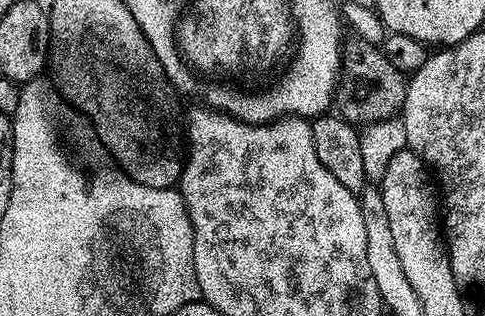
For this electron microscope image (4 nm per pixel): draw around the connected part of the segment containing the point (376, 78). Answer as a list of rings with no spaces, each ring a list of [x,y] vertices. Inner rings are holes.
[[[355,39],[348,49],[346,46],[341,57],[341,80],[337,85],[338,116],[356,127],[395,117],[405,103],[407,83],[408,78],[397,67],[393,67],[393,63],[389,63],[382,48],[372,42]]]

